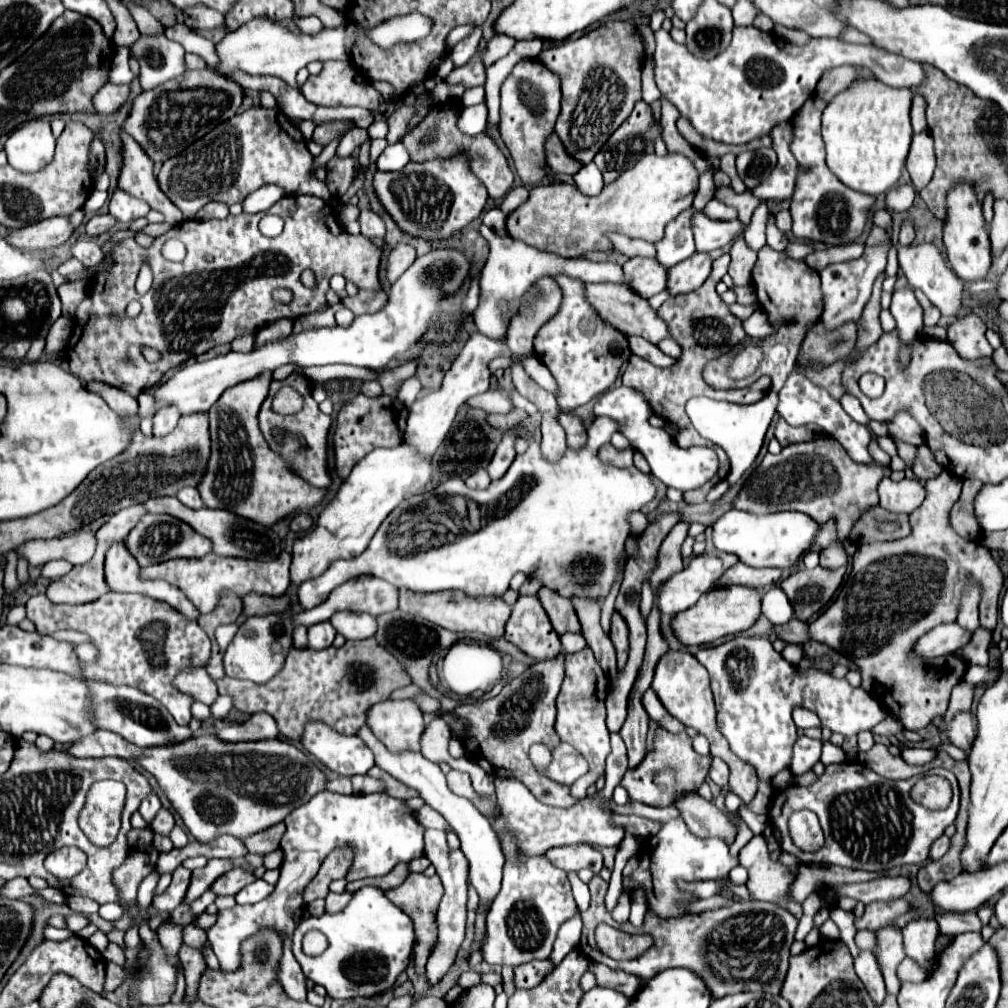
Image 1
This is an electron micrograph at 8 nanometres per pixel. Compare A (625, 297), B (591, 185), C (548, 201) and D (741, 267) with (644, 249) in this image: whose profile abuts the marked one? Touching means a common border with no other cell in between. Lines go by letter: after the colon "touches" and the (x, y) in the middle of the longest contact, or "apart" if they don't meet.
A: apart
B: apart
C: touches (628, 237)
D: apart

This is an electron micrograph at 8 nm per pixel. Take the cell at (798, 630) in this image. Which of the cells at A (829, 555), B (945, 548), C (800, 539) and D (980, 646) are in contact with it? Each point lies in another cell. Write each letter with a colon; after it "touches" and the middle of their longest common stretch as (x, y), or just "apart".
A: apart
B: touches (808, 632)
C: apart
D: apart

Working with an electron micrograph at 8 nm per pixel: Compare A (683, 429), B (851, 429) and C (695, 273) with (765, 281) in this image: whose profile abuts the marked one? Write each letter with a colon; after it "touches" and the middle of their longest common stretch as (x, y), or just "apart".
A: touches (733, 387)
B: touches (787, 379)
C: apart

